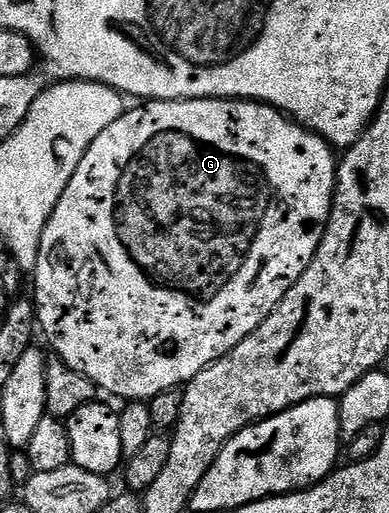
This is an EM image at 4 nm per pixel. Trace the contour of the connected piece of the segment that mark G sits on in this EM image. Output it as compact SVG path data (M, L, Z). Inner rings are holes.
M182 98L172 102L147 100L140 106L143 106L140 110L128 109L117 120L113 120L113 124L109 124L109 128L105 128L101 132L101 136L97 136L97 140L93 140L93 144L89 144L81 164L77 164L77 172L73 172L65 192L61 192L61 200L57 200L57 208L53 208L53 212L45 224L37 264L33 271L33 277L35 277L33 301L37 311L37 326L42 333L43 330L47 333L47 338L51 341L52 348L55 349L52 351L62 362L69 364L69 368L89 376L95 387L102 393L104 390L107 394L116 394L117 397L123 398L122 400L132 402L147 402L153 396L166 390L186 387L187 383L193 381L206 366L212 366L218 358L223 358L233 348L237 348L237 344L241 344L241 340L245 340L245 336L252 334L270 316L273 308L277 308L277 304L281 304L281 300L289 292L289 288L293 288L293 284L297 284L297 280L301 280L305 268L309 268L309 264L321 244L327 221L331 215L331 202L335 199L335 171L337 169L336 151L320 134L315 134L306 126L300 126L294 118L284 114L276 106L268 106L266 102L252 102L242 98Z

